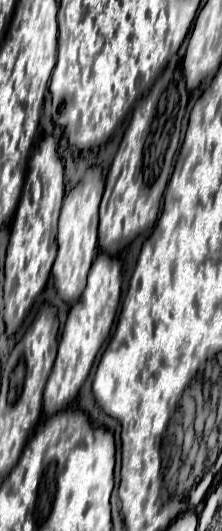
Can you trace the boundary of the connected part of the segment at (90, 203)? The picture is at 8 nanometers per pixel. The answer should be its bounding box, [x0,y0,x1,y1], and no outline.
[53,168,103,302]

